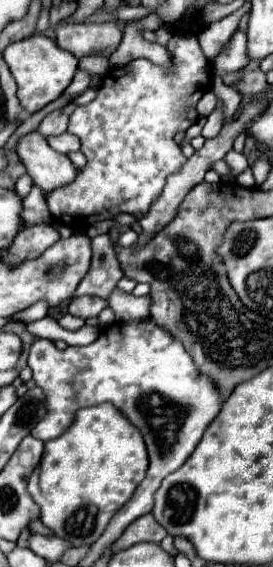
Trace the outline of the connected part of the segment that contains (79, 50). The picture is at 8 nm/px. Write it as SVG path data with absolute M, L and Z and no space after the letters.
M110 21L102 25L74 25L58 23L56 25L56 45L70 51L76 59L86 55L104 55L110 57L122 39L120 29Z

